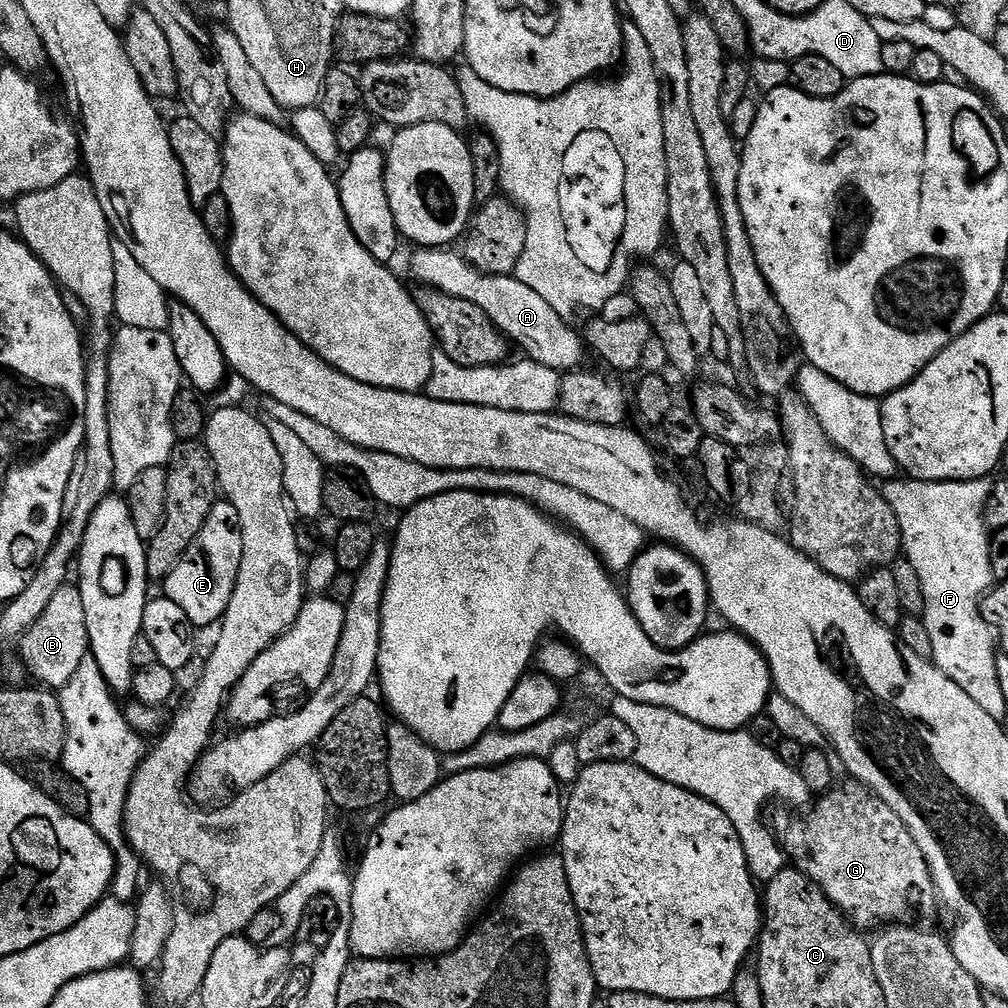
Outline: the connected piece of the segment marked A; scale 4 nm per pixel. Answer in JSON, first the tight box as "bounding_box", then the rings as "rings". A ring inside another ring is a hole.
{"bounding_box":[410,247,586,374],"rings":[[[417,247],[415,251],[411,253],[412,261],[410,262],[410,272],[411,272],[411,279],[416,279],[415,282],[417,285],[423,286],[425,288],[436,288],[439,290],[439,292],[445,292],[446,294],[450,294],[454,298],[462,298],[466,302],[474,302],[478,305],[479,308],[481,308],[484,313],[487,314],[487,316],[490,318],[490,322],[494,325],[495,328],[499,329],[500,333],[503,334],[503,336],[508,337],[509,341],[513,345],[516,344],[518,347],[521,348],[523,355],[527,357],[527,359],[533,360],[534,363],[540,363],[542,366],[550,367],[554,371],[558,372],[559,374],[567,374],[573,370],[579,369],[581,367],[580,364],[584,360],[584,352],[586,356],[586,344],[583,339],[579,335],[576,336],[574,333],[572,333],[572,328],[567,319],[565,317],[560,316],[557,314],[555,310],[550,306],[548,302],[543,301],[542,297],[536,293],[534,290],[530,290],[530,286],[526,286],[526,282],[522,282],[521,280],[516,279],[515,275],[509,274],[506,276],[490,276],[483,273],[478,273],[475,268],[472,267],[471,264],[468,263],[467,260],[464,259],[463,255],[459,251],[456,252],[448,252],[452,250],[445,250],[444,248],[422,248]]]}

